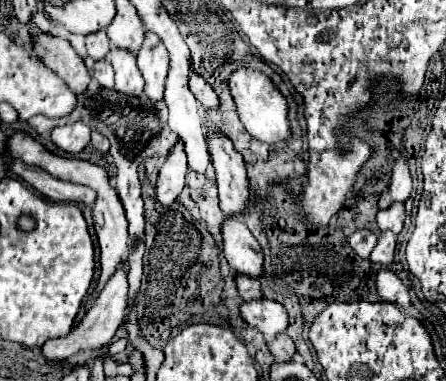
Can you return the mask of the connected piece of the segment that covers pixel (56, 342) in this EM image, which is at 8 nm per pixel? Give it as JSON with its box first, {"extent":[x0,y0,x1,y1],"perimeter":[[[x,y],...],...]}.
{"extent":[43,266,129,362],"perimeter":[[[123,266],[107,280],[105,288],[101,290],[101,294],[95,298],[95,302],[89,306],[85,318],[67,334],[61,338],[53,338],[47,340],[43,344],[43,356],[49,362],[63,362],[69,356],[77,354],[79,350],[101,350],[103,346],[107,346],[111,342],[111,338],[115,336],[117,328],[123,324],[123,316],[125,316],[125,308],[127,308],[127,292],[129,292],[129,280],[127,280],[127,272],[123,270]]]}

